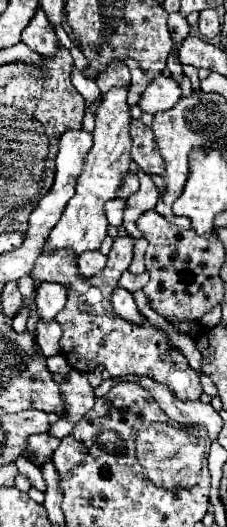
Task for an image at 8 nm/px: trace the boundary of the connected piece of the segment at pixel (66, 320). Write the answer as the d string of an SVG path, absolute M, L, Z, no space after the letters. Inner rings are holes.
M117 236L109 252L107 266L93 278L83 278L77 272L77 256L73 256L73 252L45 252L35 260L31 272L31 278L35 282L57 282L67 288L67 304L55 316L55 322L59 322L63 328L63 336L59 340L61 354L73 370L79 370L83 374L103 364L113 378L143 374L153 378L155 382L169 386L179 400L199 400L199 396L203 394L199 374L189 366L179 348L173 346L169 336L161 328L153 326L147 318L145 324L129 324L127 320L117 316L117 312L113 312L111 292L117 286L123 270L127 270L131 258L133 238ZM95 286L99 288L99 294L95 292Z

